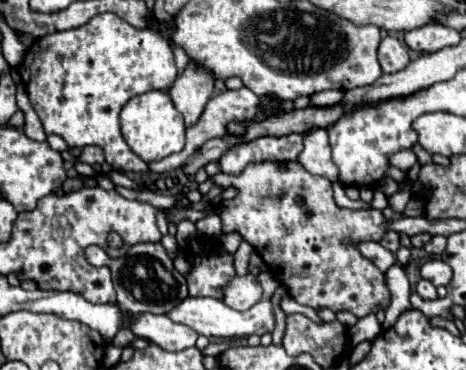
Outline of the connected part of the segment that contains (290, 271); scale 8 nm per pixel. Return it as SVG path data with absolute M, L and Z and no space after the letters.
M276 162L250 164L240 176L218 174L212 180L224 188L238 188L238 196L234 200L222 202L226 208L220 214L224 232L240 232L242 238L256 248L270 272L282 282L282 286L298 304L312 306L314 310L348 310L358 318L364 318L370 312L386 310L390 306L390 290L386 286L384 274L356 250L358 240L380 240L384 236L384 216L380 210L348 210L336 206L330 180L308 174L298 162L288 162L286 172L280 172Z

